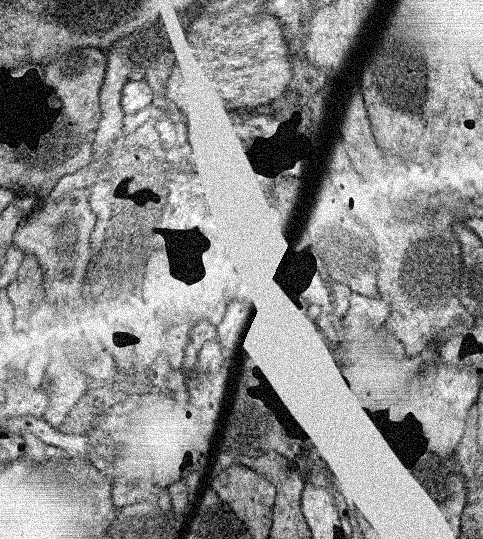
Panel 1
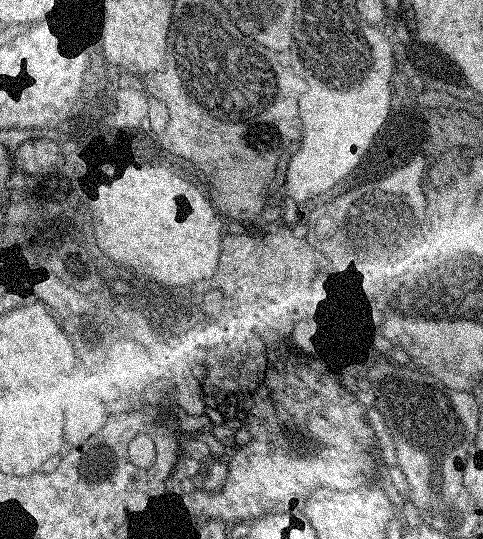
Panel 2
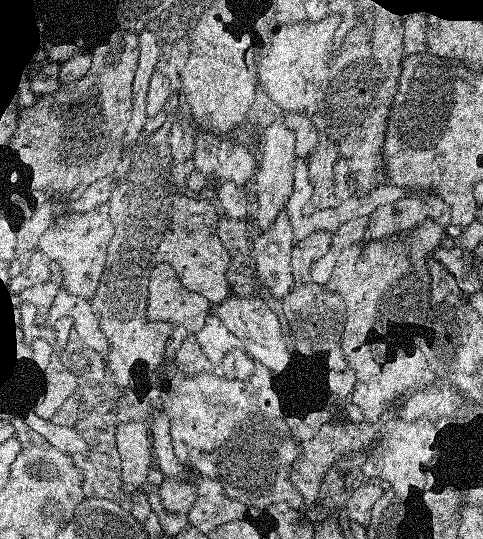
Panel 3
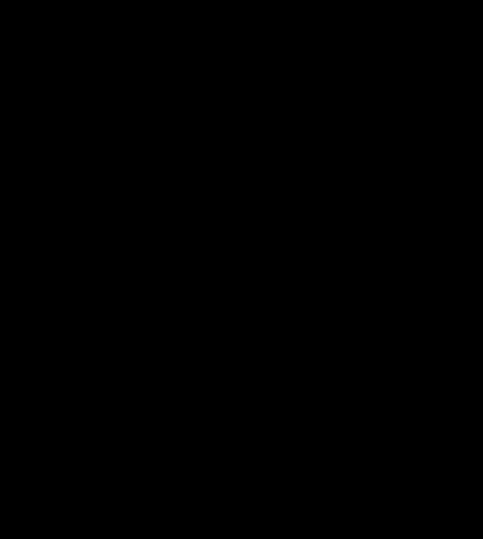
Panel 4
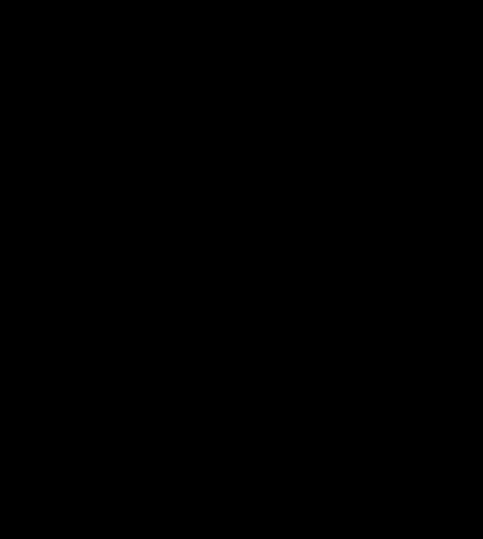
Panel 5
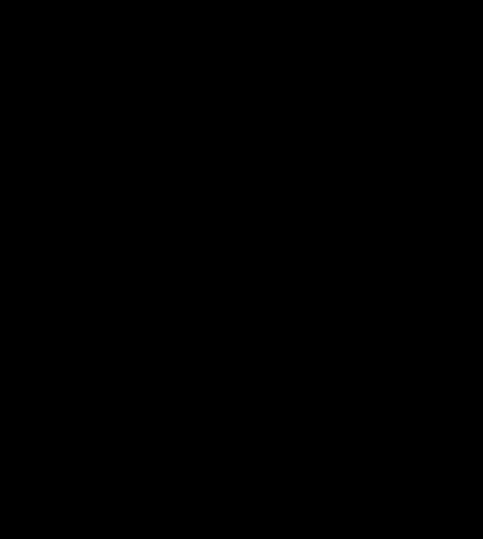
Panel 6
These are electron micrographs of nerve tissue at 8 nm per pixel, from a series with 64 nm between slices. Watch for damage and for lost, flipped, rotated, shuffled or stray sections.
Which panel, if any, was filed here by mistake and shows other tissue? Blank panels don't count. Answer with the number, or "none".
2

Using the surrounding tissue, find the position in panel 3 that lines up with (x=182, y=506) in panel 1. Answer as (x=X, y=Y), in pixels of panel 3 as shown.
(x=142, y=521)

